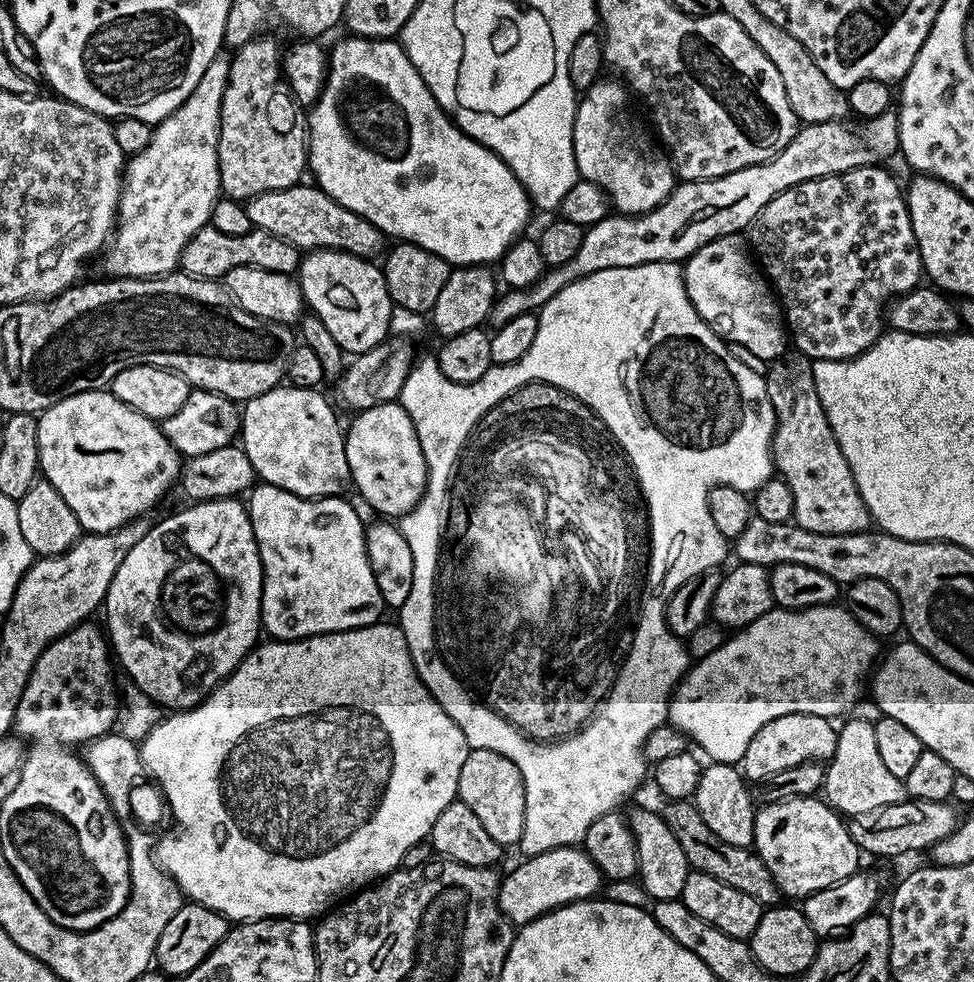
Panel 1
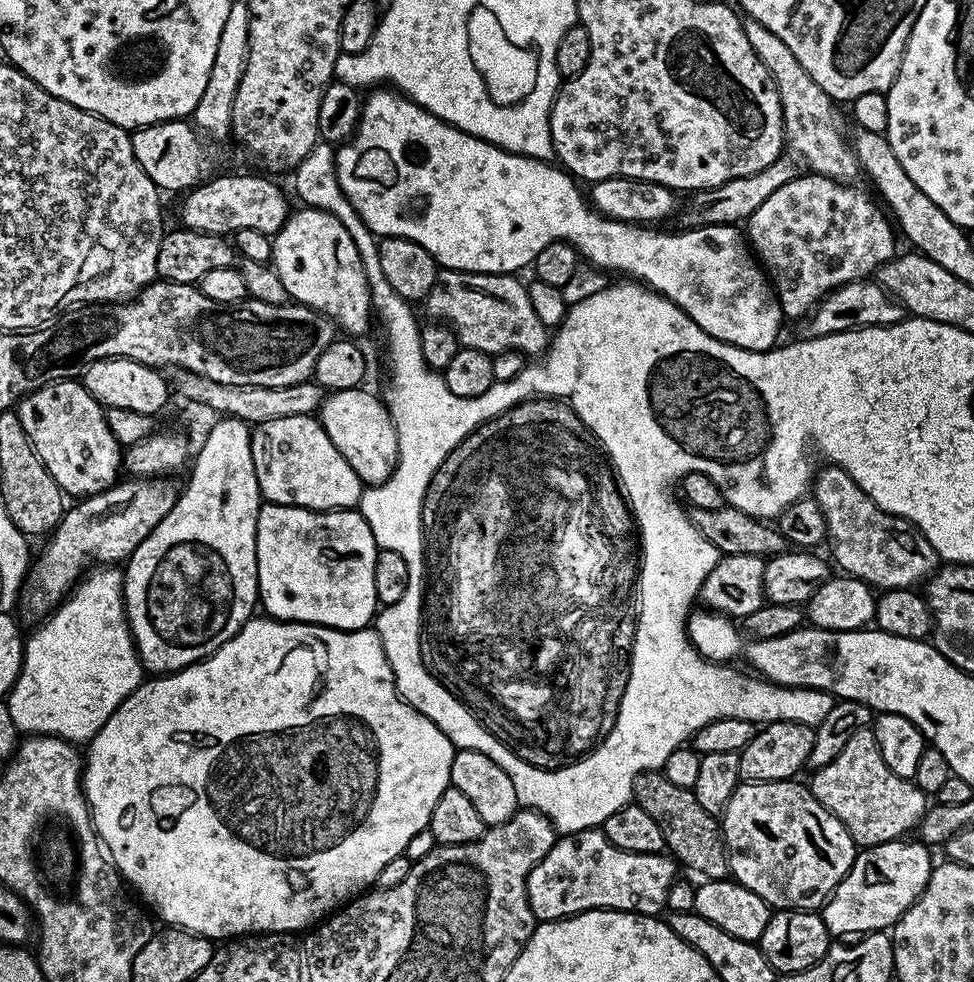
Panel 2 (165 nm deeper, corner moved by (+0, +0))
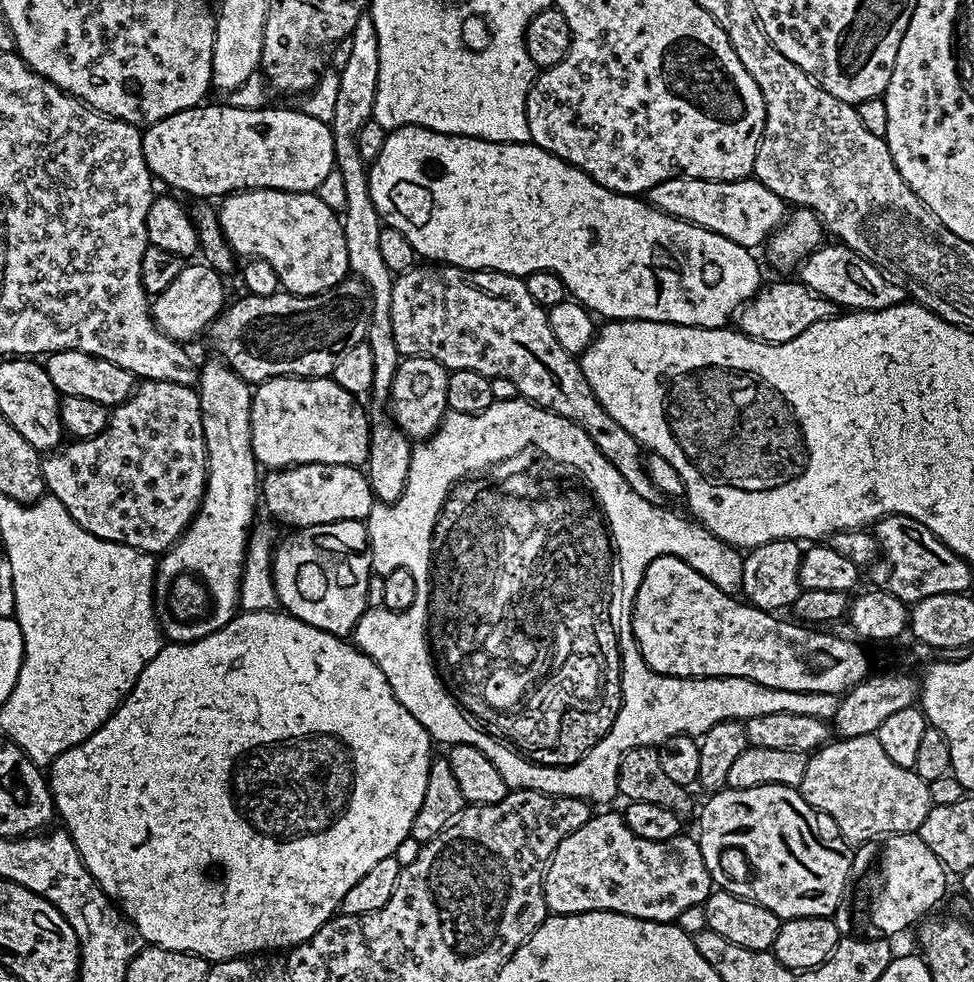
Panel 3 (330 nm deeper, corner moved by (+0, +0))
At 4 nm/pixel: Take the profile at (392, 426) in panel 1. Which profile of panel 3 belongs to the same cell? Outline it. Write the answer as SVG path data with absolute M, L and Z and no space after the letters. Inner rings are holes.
M279 376L278 378L270 378L263 380L255 385L252 394L252 449L256 455L257 465L263 466L268 470L279 470L281 468L290 468L298 464L350 464L360 466L368 459L368 422L370 419L366 408L360 405L361 401L355 396L351 396L346 390L342 390L342 386L338 386L338 382L334 382L330 378L322 376L306 377L306 376Z

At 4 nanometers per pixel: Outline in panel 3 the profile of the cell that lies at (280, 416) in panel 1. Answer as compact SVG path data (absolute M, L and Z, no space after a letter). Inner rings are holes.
M298 464L290 468L281 468L279 470L272 470L267 473L268 477L263 477L262 480L262 504L268 507L268 512L276 520L281 520L284 524L293 524L293 529L299 530L301 528L309 528L310 526L322 526L330 522L346 522L347 520L363 520L367 521L368 515L374 503L372 495L372 487L368 481L367 475L359 467L350 464Z

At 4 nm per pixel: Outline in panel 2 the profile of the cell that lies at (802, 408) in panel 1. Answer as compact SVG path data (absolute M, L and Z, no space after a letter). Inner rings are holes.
M824 466L814 480L814 498L826 518L827 539L833 540L831 559L841 573L865 580L876 590L920 586L938 567L934 546L906 518L884 512L846 474L844 468Z

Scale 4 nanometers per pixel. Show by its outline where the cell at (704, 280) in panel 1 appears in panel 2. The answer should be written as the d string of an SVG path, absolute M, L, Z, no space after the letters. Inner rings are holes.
M372 90L367 93L368 98L363 101L360 110L360 120L357 122L355 135L345 143L341 143L335 149L337 178L340 188L345 197L353 204L354 210L361 216L362 222L377 237L401 236L407 240L418 242L436 259L441 269L453 268L459 272L490 272L493 274L516 274L519 268L524 268L535 261L538 250L546 250L559 240L576 247L577 252L585 261L588 260L596 268L605 268L608 272L625 272L625 277L636 282L643 282L653 292L660 293L670 302L674 302L682 311L689 316L706 334L718 338L727 344L733 344L739 348L745 348L751 352L767 352L769 348L777 347L780 336L780 323L786 320L784 311L772 290L772 285L764 271L760 267L743 231L731 224L705 224L703 226L692 226L689 232L655 232L657 229L652 226L641 226L638 224L627 224L621 220L610 220L602 213L597 212L587 199L580 197L577 181L563 167L555 166L543 160L531 160L529 156L520 156L516 152L508 152L505 148L499 148L497 144L488 144L472 136L469 132L463 132L461 128L455 128L444 120L439 120L433 112L426 111L421 104L415 104L407 96L396 90Z

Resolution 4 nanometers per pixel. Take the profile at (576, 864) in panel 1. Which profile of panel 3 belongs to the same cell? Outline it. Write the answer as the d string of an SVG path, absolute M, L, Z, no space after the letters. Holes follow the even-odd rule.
M619 811L604 812L601 816L592 814L584 825L578 827L578 830L574 830L569 836L562 838L562 842L554 850L544 874L544 897L548 903L548 911L558 916L575 916L578 912L617 912L623 916L633 916L639 920L657 920L659 924L666 924L675 922L678 914L682 914L682 910L690 910L690 906L703 904L713 891L714 885L706 870L706 862L702 858L699 839L692 837L691 840L687 834L681 834L663 844L662 842L650 842L646 838L638 838L632 833L630 826L626 826L624 817Z

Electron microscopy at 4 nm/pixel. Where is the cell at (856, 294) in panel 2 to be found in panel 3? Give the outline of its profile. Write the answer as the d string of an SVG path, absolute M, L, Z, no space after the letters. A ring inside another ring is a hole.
M776 279L780 280L774 281L773 284L765 283L757 292L755 300L751 301L739 313L739 331L750 337L750 339L761 340L767 344L790 342L794 338L798 338L798 334L810 330L810 326L814 326L814 322L831 320L833 316L837 315L837 304L822 298L822 294L810 290L810 286L800 283L799 279Z

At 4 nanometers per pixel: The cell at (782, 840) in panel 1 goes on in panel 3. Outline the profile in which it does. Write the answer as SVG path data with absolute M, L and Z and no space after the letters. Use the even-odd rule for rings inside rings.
M763 784L753 788L721 788L720 791L711 793L707 799L704 809L700 812L698 839L702 858L706 862L706 870L717 889L735 896L747 896L754 903L766 906L766 910L770 910L775 916L780 917L781 921L803 916L832 916L841 907L840 895L843 894L844 887L848 884L848 875L853 875L854 872L854 852L849 841L845 840L843 834L838 830L834 818L830 818L825 812L817 812L816 809L811 808L797 789L787 788L781 784Z

